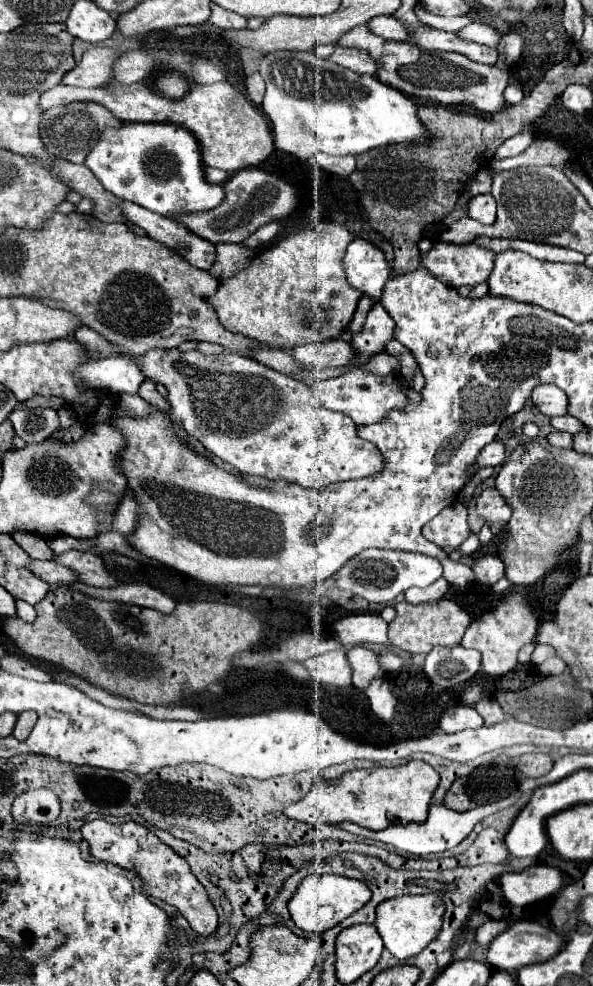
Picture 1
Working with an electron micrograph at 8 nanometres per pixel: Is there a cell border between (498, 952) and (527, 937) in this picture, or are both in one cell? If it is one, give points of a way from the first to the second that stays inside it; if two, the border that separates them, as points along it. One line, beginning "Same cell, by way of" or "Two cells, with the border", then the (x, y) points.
Same cell, by way of (509, 942)

